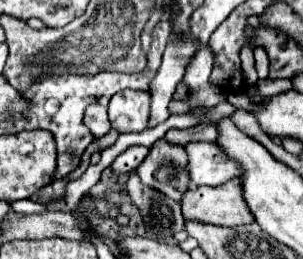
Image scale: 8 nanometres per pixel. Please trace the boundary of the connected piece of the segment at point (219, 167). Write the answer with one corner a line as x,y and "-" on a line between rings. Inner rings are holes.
191,142
185,148
189,154
189,176
193,186
221,186
223,182
239,178
239,170
243,170
211,142

